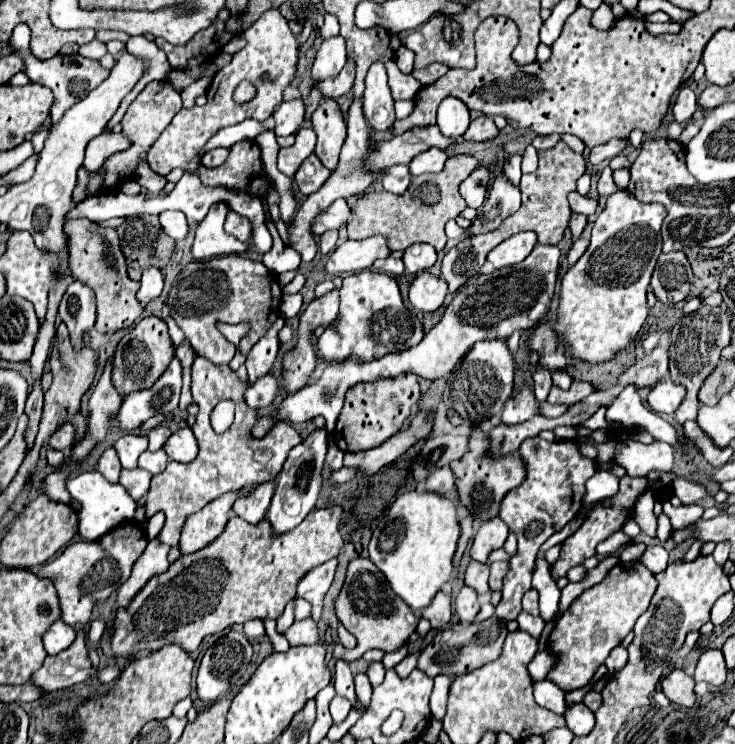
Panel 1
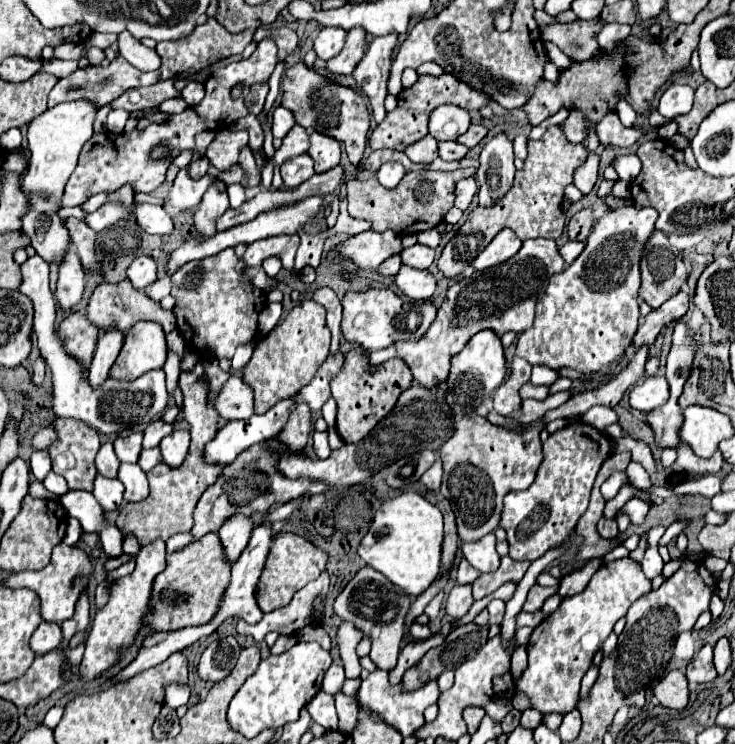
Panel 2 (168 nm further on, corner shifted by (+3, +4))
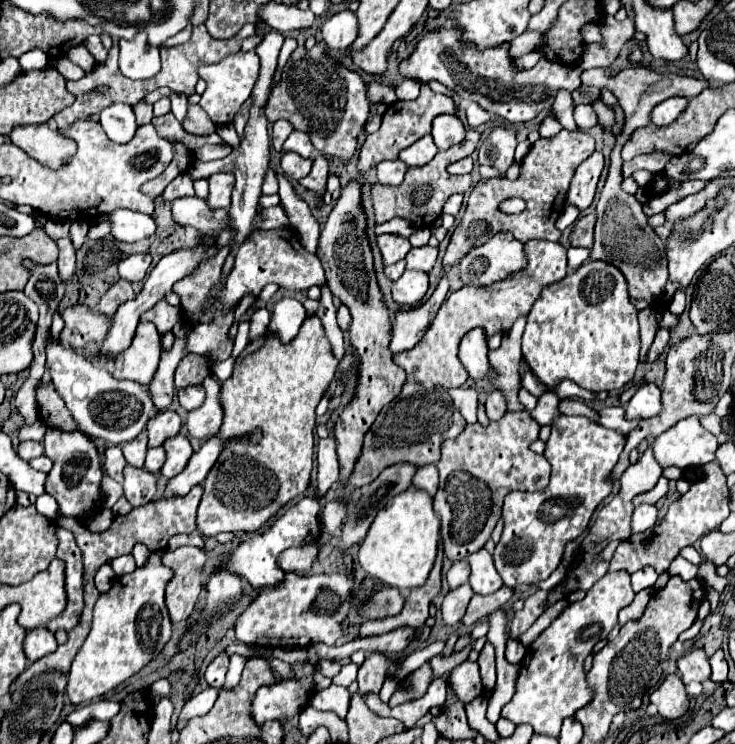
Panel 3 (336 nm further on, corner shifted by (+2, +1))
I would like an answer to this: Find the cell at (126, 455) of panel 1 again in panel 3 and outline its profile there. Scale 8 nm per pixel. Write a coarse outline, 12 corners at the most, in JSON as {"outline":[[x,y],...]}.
{"outline":[[147,433],[123,445],[127,465],[143,467]]}

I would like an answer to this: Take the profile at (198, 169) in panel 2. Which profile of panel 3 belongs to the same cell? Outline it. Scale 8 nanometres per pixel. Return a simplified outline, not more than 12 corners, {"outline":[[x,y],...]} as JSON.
{"outline":[[189,171],[177,175],[163,191],[165,201],[195,195]]}

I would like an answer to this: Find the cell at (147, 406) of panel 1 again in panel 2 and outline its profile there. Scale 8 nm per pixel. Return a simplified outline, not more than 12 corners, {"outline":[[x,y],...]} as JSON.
{"outline":[[48,264],[20,266],[34,304],[36,346],[52,374],[52,412],[102,434],[160,418],[164,372],[100,388],[54,328]]}

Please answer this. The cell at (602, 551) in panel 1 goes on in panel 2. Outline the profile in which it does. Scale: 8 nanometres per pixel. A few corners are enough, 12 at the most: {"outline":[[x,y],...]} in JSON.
{"outline":[[602,518],[598,522],[598,534],[602,538],[616,538],[616,520]]}

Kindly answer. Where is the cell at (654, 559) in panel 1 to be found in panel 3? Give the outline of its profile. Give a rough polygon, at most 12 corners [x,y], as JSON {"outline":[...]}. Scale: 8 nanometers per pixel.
{"outline":[[643,567],[631,575],[633,589],[653,587],[657,571],[653,567]]}

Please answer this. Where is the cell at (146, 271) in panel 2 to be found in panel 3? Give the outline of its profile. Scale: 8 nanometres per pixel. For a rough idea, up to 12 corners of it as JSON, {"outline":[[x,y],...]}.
{"outline":[[129,255],[119,263],[125,281],[139,283],[151,265],[151,255]]}

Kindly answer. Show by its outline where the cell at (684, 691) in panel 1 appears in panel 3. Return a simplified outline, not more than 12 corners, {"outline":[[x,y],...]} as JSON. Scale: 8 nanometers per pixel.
{"outline":[[667,675],[651,695],[659,715],[679,719],[689,697],[677,675]]}

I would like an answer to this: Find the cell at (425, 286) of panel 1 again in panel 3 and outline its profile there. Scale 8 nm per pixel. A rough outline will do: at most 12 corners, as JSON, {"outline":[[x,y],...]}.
{"outline":[[405,271],[393,283],[399,305],[423,301],[427,273]]}

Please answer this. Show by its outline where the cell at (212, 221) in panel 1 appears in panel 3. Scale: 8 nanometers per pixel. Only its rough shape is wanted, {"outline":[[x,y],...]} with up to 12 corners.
{"outline":[[231,173],[209,177],[205,203],[211,209],[231,207]]}

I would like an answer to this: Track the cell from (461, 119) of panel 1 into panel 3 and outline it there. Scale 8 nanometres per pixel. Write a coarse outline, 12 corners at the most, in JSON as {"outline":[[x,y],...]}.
{"outline":[[439,115],[431,131],[435,145],[445,151],[465,139],[457,115]]}

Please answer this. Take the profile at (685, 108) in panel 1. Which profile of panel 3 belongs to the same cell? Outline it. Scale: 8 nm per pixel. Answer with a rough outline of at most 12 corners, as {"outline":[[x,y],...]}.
{"outline":[[669,97],[651,113],[659,127],[673,123],[689,99]]}

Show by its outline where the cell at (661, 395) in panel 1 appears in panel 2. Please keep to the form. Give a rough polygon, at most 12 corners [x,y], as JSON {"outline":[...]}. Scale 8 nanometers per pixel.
{"outline":[[662,374],[644,378],[630,392],[630,406],[650,412],[668,400]]}

